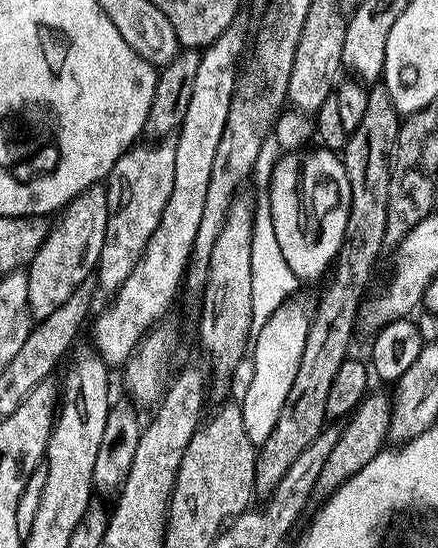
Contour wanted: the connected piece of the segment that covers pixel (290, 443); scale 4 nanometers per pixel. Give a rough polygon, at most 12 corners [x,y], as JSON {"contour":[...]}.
{"contour":[[384,85],[343,152],[345,239],[291,393],[260,444],[268,496],[327,424],[386,246],[399,116]]}

